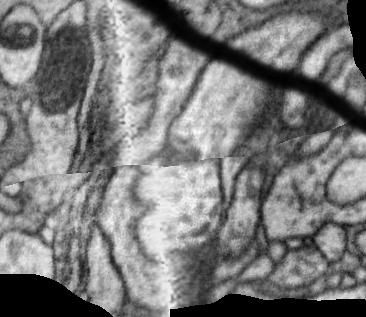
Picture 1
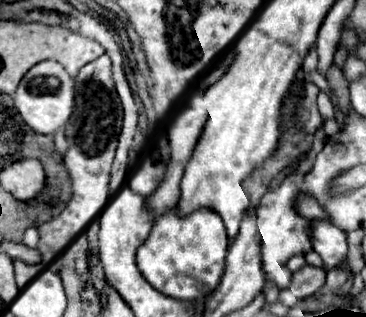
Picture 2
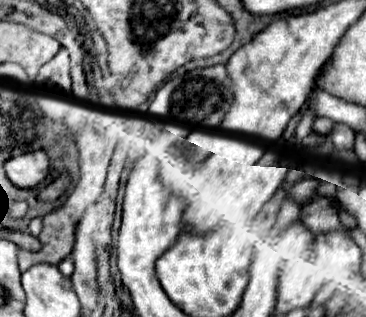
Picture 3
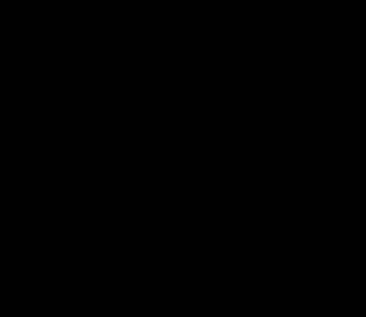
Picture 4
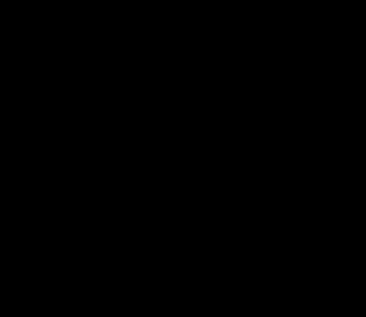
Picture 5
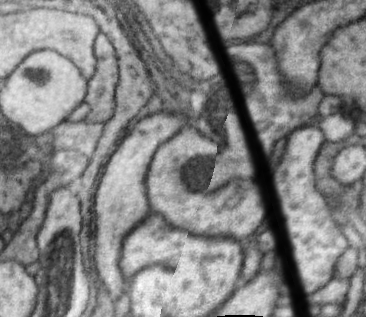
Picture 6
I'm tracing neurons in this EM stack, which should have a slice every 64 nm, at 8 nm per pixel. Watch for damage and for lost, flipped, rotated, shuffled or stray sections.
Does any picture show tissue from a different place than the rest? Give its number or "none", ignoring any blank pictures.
none

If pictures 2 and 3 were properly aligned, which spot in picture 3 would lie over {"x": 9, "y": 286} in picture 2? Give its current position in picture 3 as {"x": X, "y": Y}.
{"x": 12, "y": 274}

